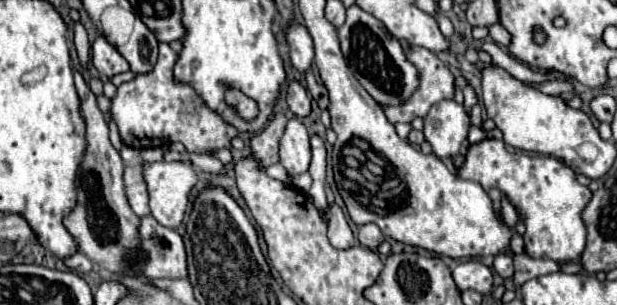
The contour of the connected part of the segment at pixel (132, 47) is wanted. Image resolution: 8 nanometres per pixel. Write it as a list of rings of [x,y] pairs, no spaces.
[[[134,27],[134,31],[128,37],[128,41],[124,45],[116,45],[116,49],[130,63],[130,71],[132,73],[148,73],[154,67],[156,59],[158,59],[158,41],[156,41],[154,33],[148,27]]]

